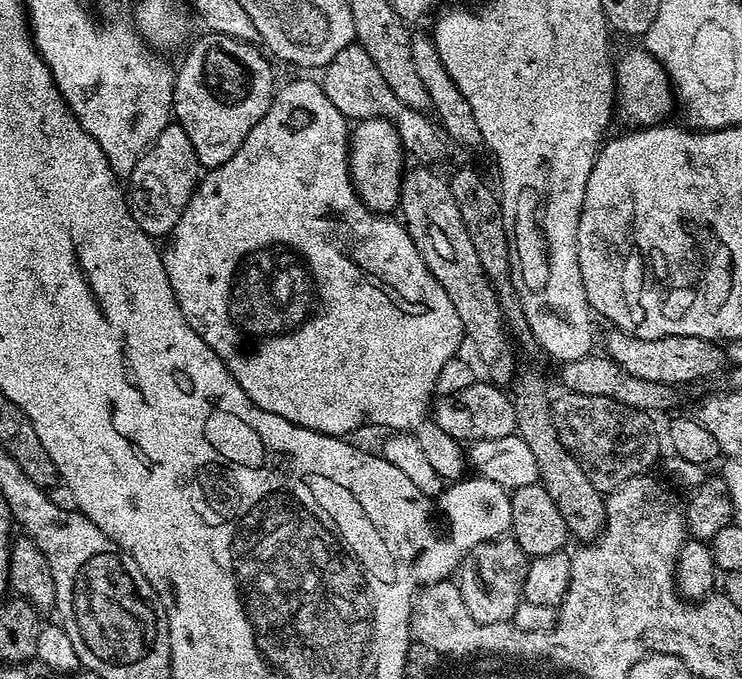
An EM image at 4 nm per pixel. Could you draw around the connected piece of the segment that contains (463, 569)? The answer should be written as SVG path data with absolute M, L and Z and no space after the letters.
M508 534L501 535L497 540L481 540L468 549L458 569L458 583L466 608L479 624L511 621L514 610L518 610L524 599L529 559L522 546Z

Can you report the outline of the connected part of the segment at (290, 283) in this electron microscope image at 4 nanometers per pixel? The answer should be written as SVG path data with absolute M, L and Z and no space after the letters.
M292 80L281 92L279 89L273 95L270 110L266 110L254 130L246 134L234 158L222 162L222 166L207 169L192 191L186 210L182 210L174 230L167 237L168 245L162 248L166 282L172 287L175 307L186 318L196 339L201 340L220 359L221 364L228 367L229 377L235 380L236 387L262 412L269 412L278 420L285 420L298 428L309 428L322 436L344 438L347 432L356 432L367 424L388 428L384 430L412 430L430 466L445 481L454 482L467 471L467 455L461 441L446 434L430 417L430 405L442 366L454 359L461 342L465 340L464 327L458 318L458 310L454 310L454 302L450 302L450 294L442 290L438 278L434 278L426 262L422 262L422 254L418 254L418 246L414 246L403 223L391 215L372 212L361 202L348 169L349 139L349 121L340 113L338 106L326 98L323 87L317 81L315 84L312 80Z

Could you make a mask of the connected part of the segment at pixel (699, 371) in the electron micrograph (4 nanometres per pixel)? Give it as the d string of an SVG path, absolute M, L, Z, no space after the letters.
M619 330L609 331L606 354L622 370L634 374L638 378L646 378L646 382L662 382L673 386L692 384L695 380L704 380L707 376L716 376L720 367L726 364L726 356L719 343L694 338L693 336L671 336L657 340L643 340Z

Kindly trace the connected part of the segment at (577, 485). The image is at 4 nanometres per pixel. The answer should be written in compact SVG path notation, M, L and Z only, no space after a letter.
M521 367L512 378L510 392L515 402L517 435L523 438L526 446L530 447L534 460L538 462L539 481L545 485L550 498L554 498L569 535L575 539L578 537L582 542L596 539L604 528L607 501L604 494L586 477L586 472L577 460L562 445L555 422L554 406L550 402L543 376L534 368Z

